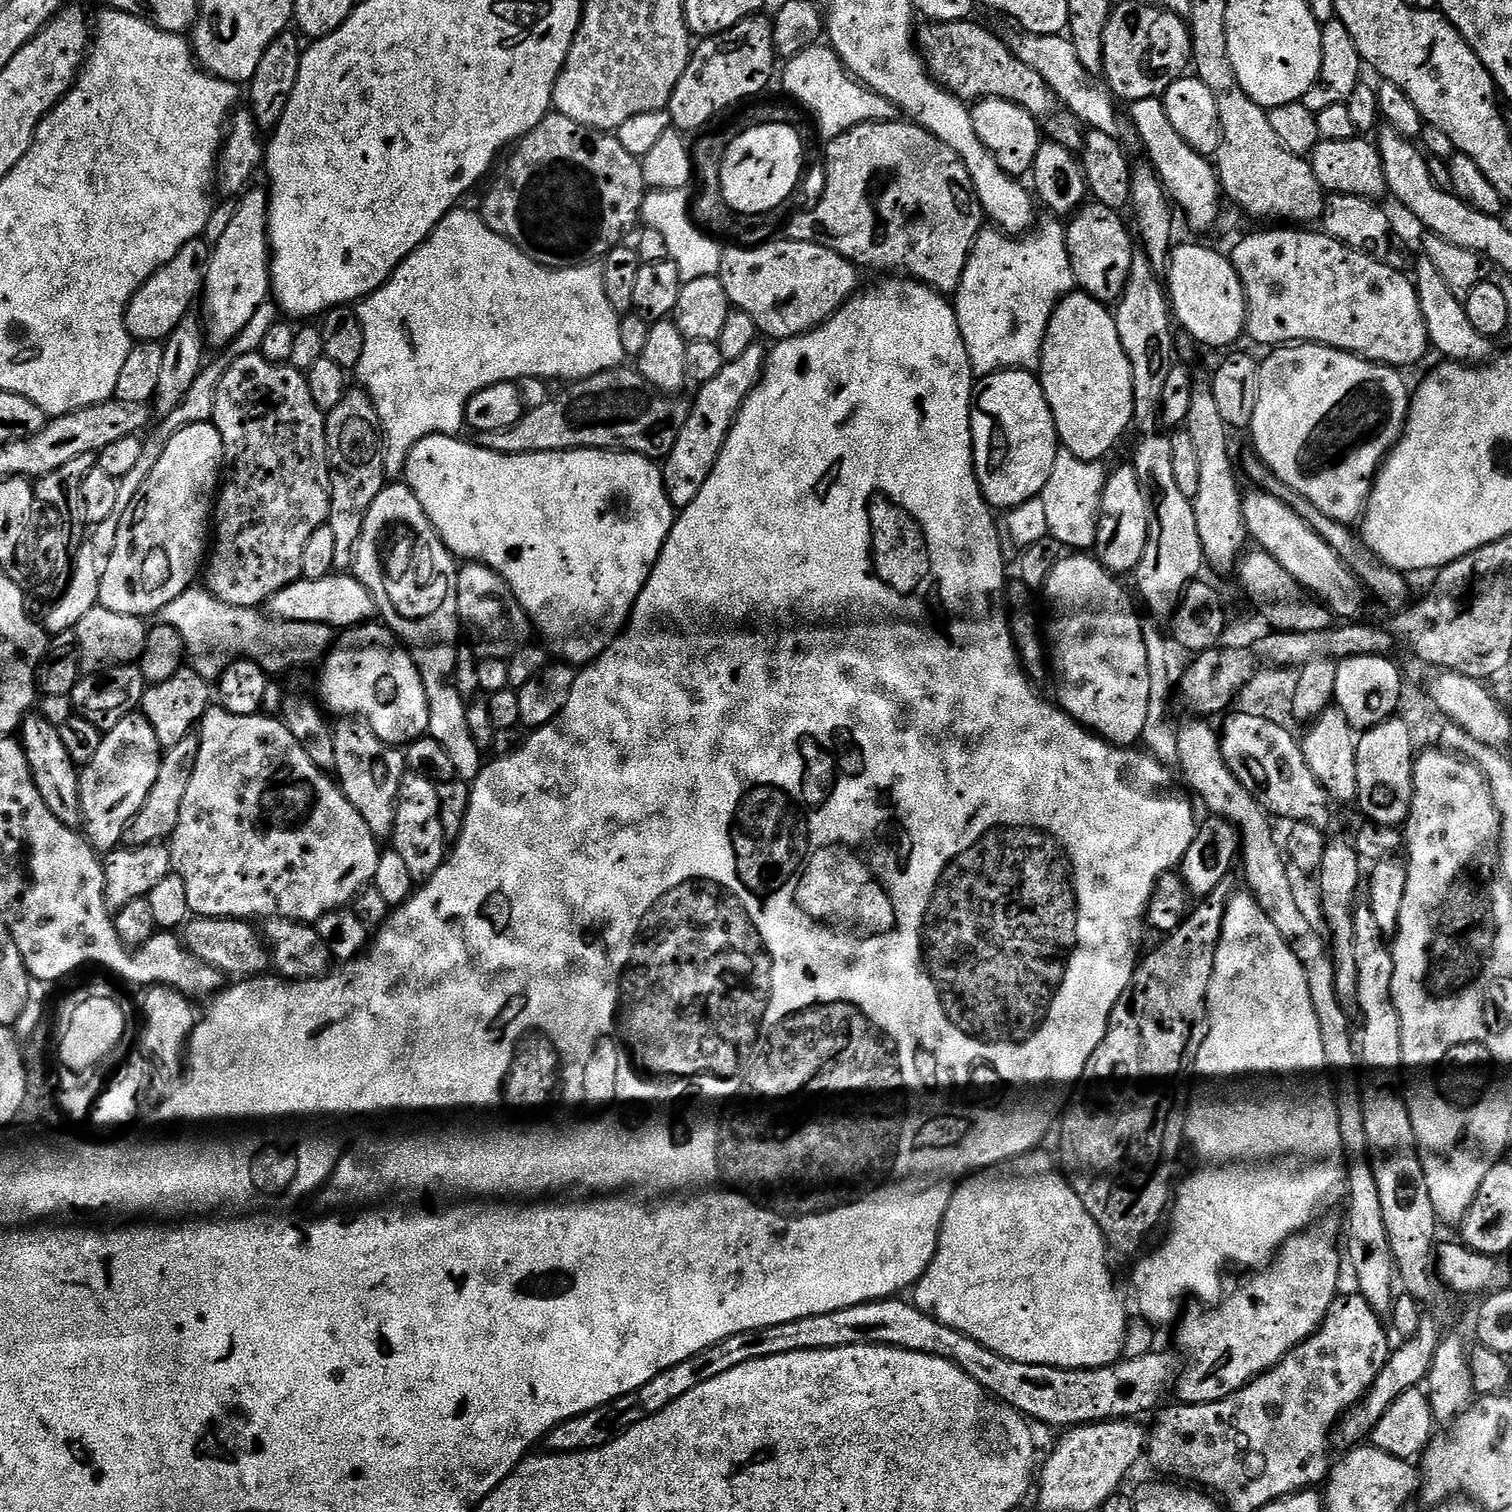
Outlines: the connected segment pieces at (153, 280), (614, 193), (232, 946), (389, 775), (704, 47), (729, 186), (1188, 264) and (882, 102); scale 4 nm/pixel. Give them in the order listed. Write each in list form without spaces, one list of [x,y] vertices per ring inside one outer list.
[[[203,239],[191,240],[166,262],[153,276],[132,295],[124,311],[124,321],[133,341],[155,340],[163,342],[189,315],[192,303],[197,303],[204,287],[204,271],[208,269],[210,248]]]
[[[552,110],[549,111],[547,116],[542,118],[542,122],[538,122],[538,126],[534,126],[534,130],[530,130],[527,136],[523,137],[515,145],[515,148],[516,153],[509,158],[508,165],[501,170],[500,177],[489,186],[488,193],[484,196],[482,215],[484,217],[484,224],[490,226],[490,230],[494,230],[499,236],[506,238],[514,246],[518,246],[531,260],[538,262],[544,268],[578,268],[588,266],[593,262],[603,261],[610,249],[617,248],[619,244],[625,243],[628,237],[624,236],[630,235],[629,237],[631,237],[637,231],[638,225],[642,220],[640,207],[644,205],[644,197],[646,195],[646,185],[642,178],[642,166],[637,157],[631,156],[622,147],[622,142],[618,142],[615,134],[599,132],[597,128],[587,128],[570,118],[566,118],[560,112]]]
[[[197,916],[183,925],[182,939],[190,954],[214,966],[228,978],[263,976],[270,968],[270,953],[259,927],[246,920]]]
[[[340,718],[334,724],[334,762],[335,779],[350,806],[362,814],[377,841],[387,841],[394,830],[398,790],[406,771],[404,752],[399,747],[382,742],[366,721]]]
[[[764,14],[747,16],[742,22],[730,26],[730,30],[701,39],[692,49],[686,70],[682,78],[678,78],[678,86],[674,86],[674,94],[670,94],[666,110],[672,119],[672,127],[691,134],[731,104],[758,95],[771,82],[776,63],[772,20]]]
[[[760,122],[757,128],[748,128],[741,136],[733,135],[719,161],[720,185],[724,203],[733,213],[746,216],[763,216],[775,213],[779,204],[792,196],[800,171],[804,168],[805,141],[791,124]]]
[[[1177,243],[1172,249],[1166,269],[1166,291],[1172,314],[1177,325],[1180,324],[1200,344],[1208,348],[1228,348],[1246,332],[1248,323],[1248,299],[1240,281],[1240,275],[1227,255],[1215,252],[1212,248],[1203,248],[1200,244]]]
[[[817,42],[812,47],[791,57],[787,64],[788,69],[784,72],[784,88],[793,96],[793,98],[791,97],[793,101],[801,100],[801,102],[796,102],[803,105],[810,116],[810,111],[812,111],[811,119],[814,121],[819,135],[820,132],[824,135],[825,141],[830,141],[835,136],[841,136],[846,130],[859,124],[897,119],[897,108],[889,100],[882,98],[877,92],[872,92],[855,79],[831,46]]]

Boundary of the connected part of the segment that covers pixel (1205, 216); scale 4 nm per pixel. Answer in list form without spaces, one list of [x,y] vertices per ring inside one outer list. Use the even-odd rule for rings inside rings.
[[[1142,98],[1131,101],[1132,116],[1130,112],[1130,123],[1135,135],[1140,136],[1142,143],[1148,147],[1147,159],[1151,167],[1156,169],[1161,184],[1167,190],[1169,197],[1177,209],[1184,211],[1188,224],[1198,231],[1204,232],[1216,224],[1220,216],[1220,200],[1222,201],[1222,189],[1220,178],[1216,174],[1213,161],[1209,157],[1198,154],[1174,130],[1170,118],[1166,118],[1163,99]]]

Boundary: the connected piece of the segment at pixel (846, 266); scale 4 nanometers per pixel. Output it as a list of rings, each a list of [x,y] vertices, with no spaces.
[[[773,238],[767,244],[735,247],[725,247],[720,257],[718,275],[728,295],[728,303],[732,308],[746,310],[746,314],[754,318],[757,329],[763,335],[765,332],[766,335],[773,336],[773,341],[789,340],[813,332],[820,324],[825,324],[858,291],[856,283],[859,282],[861,273],[857,265],[826,246],[787,238]]]

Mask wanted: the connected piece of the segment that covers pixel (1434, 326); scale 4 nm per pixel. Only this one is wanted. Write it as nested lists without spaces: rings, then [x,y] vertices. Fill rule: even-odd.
[[[1420,258],[1416,264],[1414,283],[1418,302],[1422,306],[1422,318],[1426,322],[1428,343],[1435,351],[1437,348],[1444,355],[1441,357],[1445,361],[1480,366],[1493,359],[1493,341],[1489,337],[1478,334],[1478,330],[1474,330],[1470,318],[1466,318],[1463,299],[1448,287],[1448,283],[1442,278],[1442,274],[1438,274],[1438,269],[1434,267],[1434,262]]]

